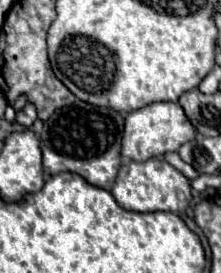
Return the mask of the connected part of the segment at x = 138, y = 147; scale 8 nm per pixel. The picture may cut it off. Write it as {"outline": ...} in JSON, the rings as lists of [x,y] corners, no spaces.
{"outline":[[[171,101],[151,103],[127,115],[121,155],[133,161],[147,161],[151,157],[161,157],[169,151],[179,151],[179,147],[191,141],[195,135],[197,135],[197,129],[193,129],[193,123],[185,117],[185,111],[181,109],[179,103],[171,103]]]}

